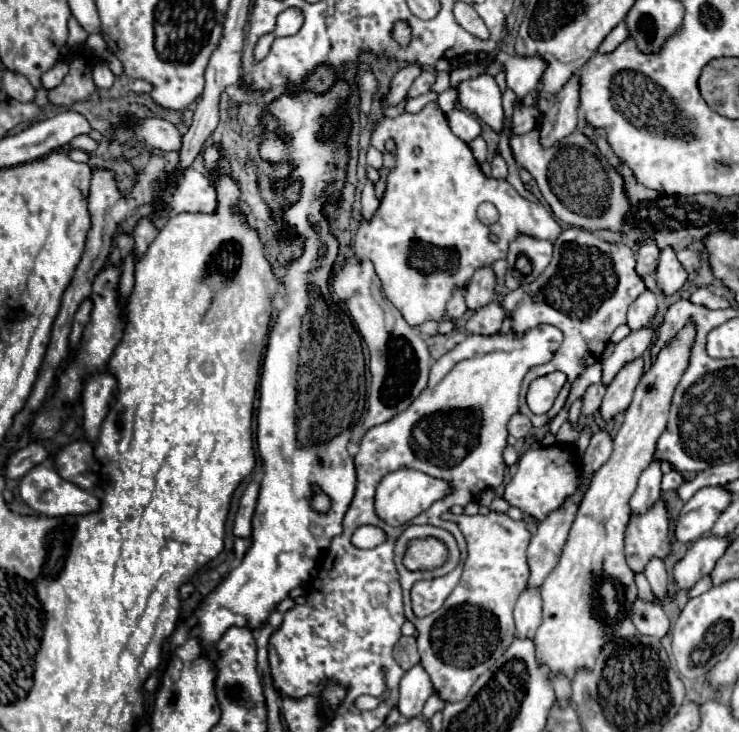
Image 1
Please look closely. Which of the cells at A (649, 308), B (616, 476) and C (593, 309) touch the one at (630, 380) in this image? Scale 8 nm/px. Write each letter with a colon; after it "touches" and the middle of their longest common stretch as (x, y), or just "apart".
A: apart
B: touches (633, 393)
C: apart

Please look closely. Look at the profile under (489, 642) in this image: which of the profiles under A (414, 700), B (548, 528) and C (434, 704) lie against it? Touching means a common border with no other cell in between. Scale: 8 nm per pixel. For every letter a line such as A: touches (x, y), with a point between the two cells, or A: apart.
A: touches (428, 674)
B: touches (527, 562)
C: touches (440, 696)

